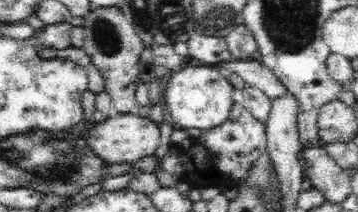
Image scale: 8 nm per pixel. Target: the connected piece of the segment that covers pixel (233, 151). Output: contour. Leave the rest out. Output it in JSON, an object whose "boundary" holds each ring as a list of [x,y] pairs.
{"boundary":[[[240,98],[231,107],[229,118],[221,126],[203,130],[201,136],[190,139],[186,145],[171,146],[163,156],[160,167],[171,178],[187,182],[193,190],[205,186],[217,186],[222,191],[236,187],[249,170],[255,166],[257,158],[266,152],[266,124],[251,115]]]}

